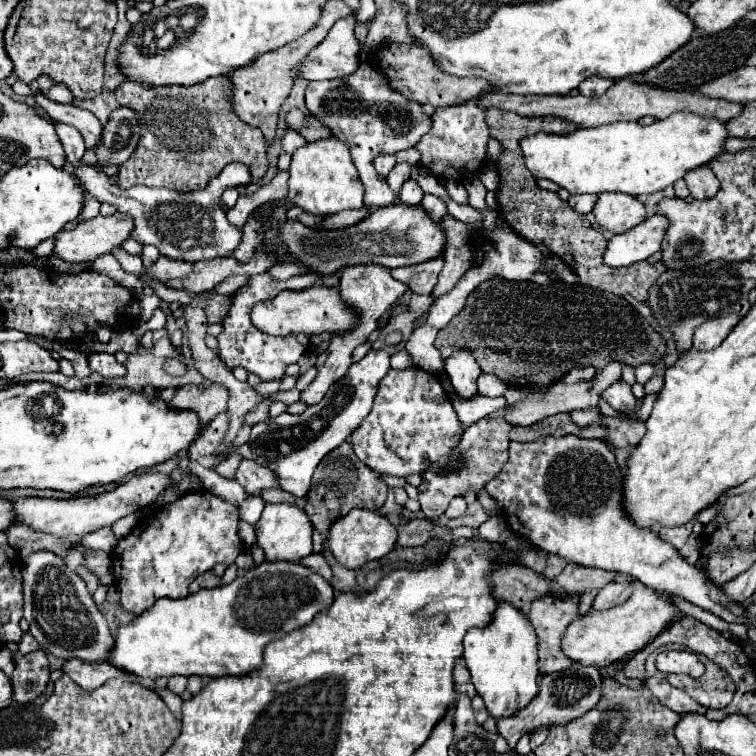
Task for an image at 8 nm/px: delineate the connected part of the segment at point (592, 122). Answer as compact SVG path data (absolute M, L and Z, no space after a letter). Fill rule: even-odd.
M622 79L608 89L608 93L598 97L584 97L584 95L564 95L564 97L516 97L508 93L490 93L488 97L480 97L476 101L480 107L498 107L516 111L520 115L558 115L564 117L578 127L600 127L604 123L616 123L616 121L638 121L646 115L654 119L666 119L670 113L676 111L690 111L700 113L704 117L720 117L722 121L730 121L732 117L738 117L744 109L744 103L730 103L724 99L710 99L704 97L700 91L664 91L664 89L648 89L648 85L640 85L628 79Z

